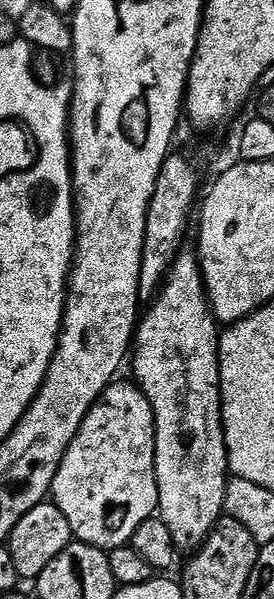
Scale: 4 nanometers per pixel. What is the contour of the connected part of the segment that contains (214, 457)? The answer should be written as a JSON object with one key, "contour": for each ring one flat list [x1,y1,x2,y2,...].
{"contour":[[178,253,173,259,173,265,160,285,160,291,153,298,149,311,140,315,135,331,135,345,131,350,131,366,133,362,133,374,136,385,147,396,147,400,153,409,155,416,155,428,157,429,157,443,155,444,155,476,159,488,159,517,165,521,167,528,171,528,171,540,175,540,178,551,196,551,198,546,205,543,205,537,212,532,218,520,223,517,225,509,225,486,229,483,231,471,229,469,229,453,225,443,225,425,221,423,221,357,217,351,219,345,219,323,213,316,213,310,209,307,209,297,205,294,205,278,201,274,201,263,198,255]]}

